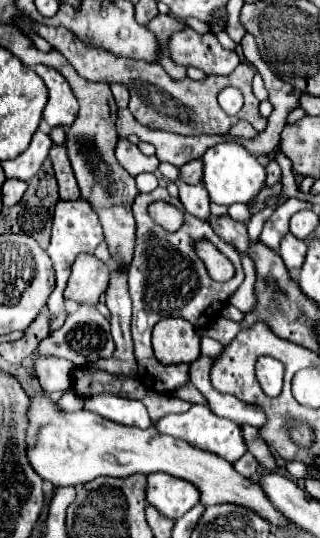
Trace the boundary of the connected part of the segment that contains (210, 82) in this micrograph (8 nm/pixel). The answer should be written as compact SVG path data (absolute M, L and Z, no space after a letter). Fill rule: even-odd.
M33 24L33 28L53 48L57 48L69 60L69 64L79 72L79 76L83 76L85 80L91 80L91 82L121 80L117 84L127 86L127 90L131 92L129 110L135 116L135 120L143 126L167 130L167 132L175 132L175 134L183 134L183 136L227 134L229 128L233 124L237 124L239 120L247 120L259 132L265 130L265 126L267 126L267 120L261 118L261 114L259 114L259 100L253 98L253 92L251 92L253 68L247 64L239 64L239 68L235 68L235 72L231 72L227 76L207 76L203 82L193 82L191 78L183 78L183 80L175 82L167 76L167 72L163 70L161 64L147 64L147 62L139 62L139 60L117 58L109 52L103 52L101 48L83 44L65 28L47 28L47 26L39 26L39 24ZM225 86L235 86L243 92L245 104L237 116L225 114L221 110L221 106L217 104L217 96Z

